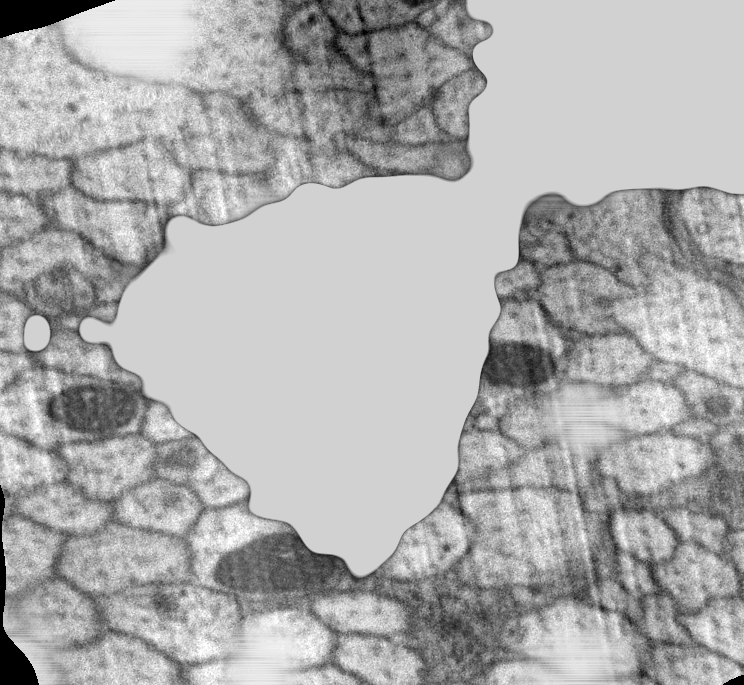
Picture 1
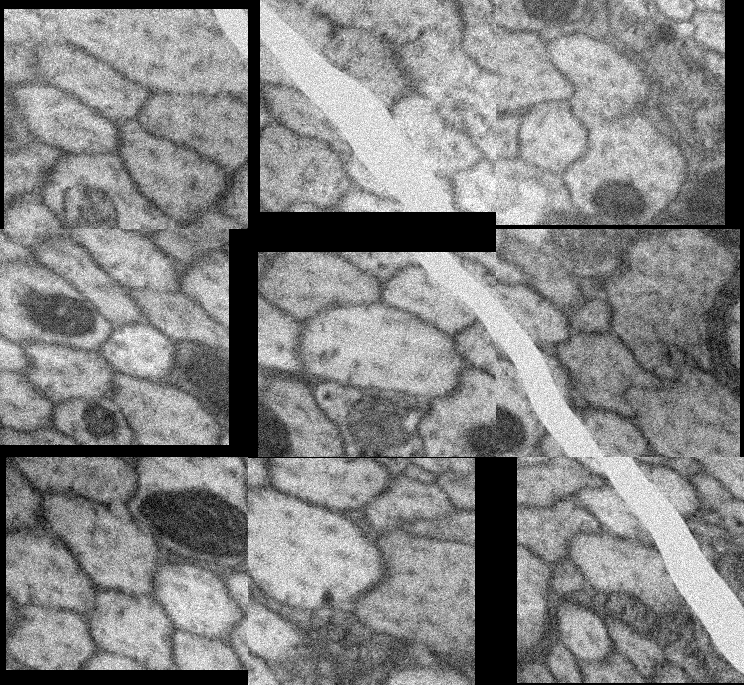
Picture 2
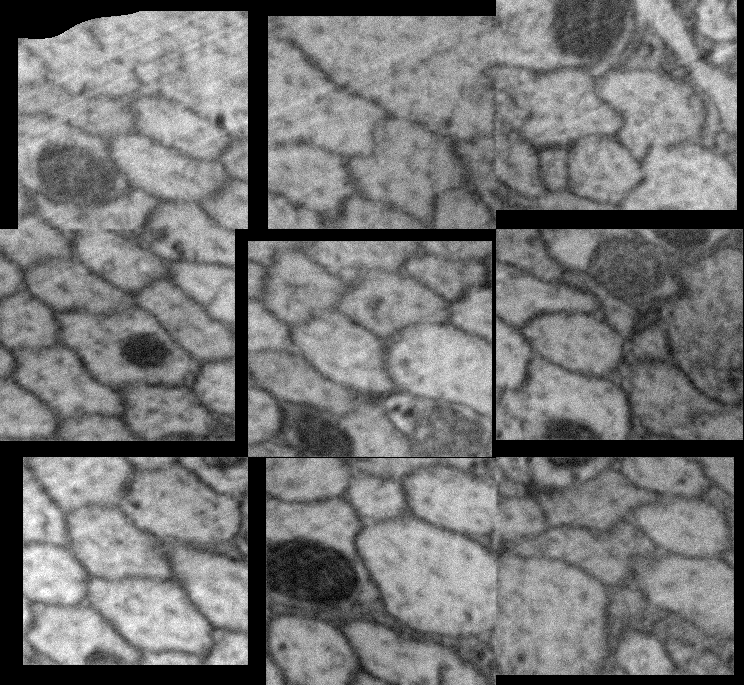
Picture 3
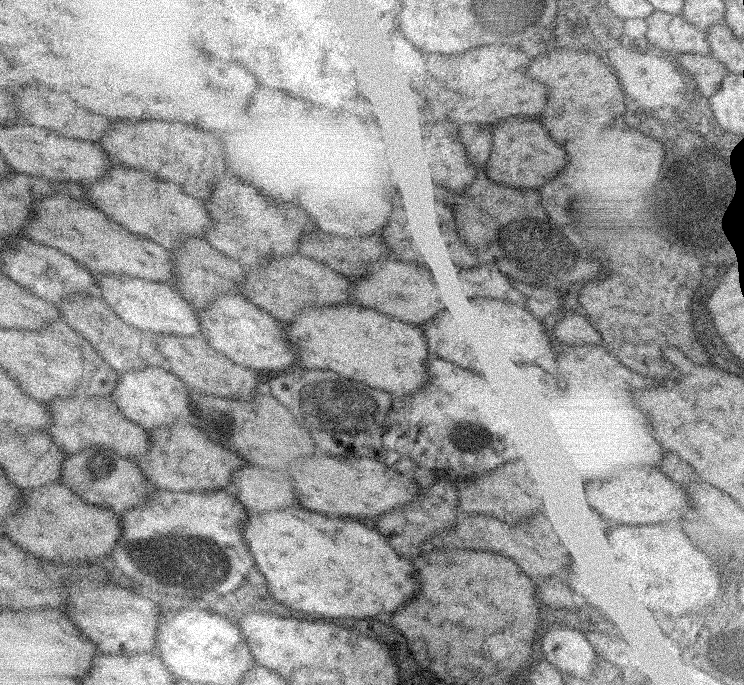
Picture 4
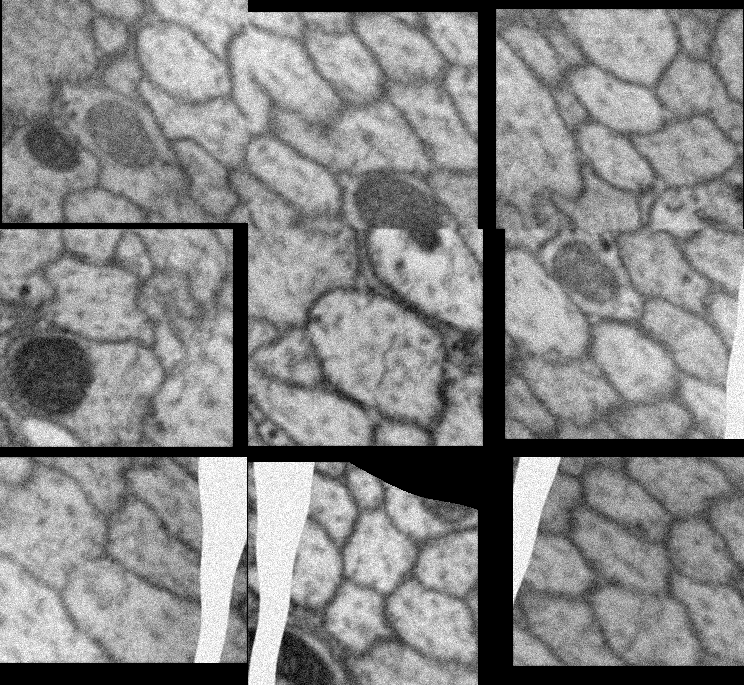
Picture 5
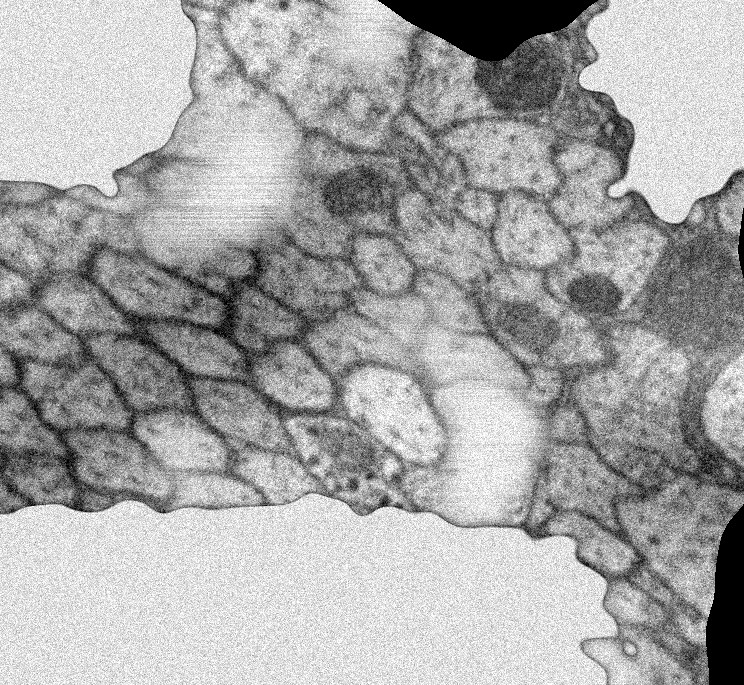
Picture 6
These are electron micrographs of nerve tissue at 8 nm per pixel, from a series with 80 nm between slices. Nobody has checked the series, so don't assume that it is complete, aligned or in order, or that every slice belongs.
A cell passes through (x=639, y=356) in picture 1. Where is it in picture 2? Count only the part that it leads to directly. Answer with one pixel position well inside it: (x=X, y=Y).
(x=602, y=436)

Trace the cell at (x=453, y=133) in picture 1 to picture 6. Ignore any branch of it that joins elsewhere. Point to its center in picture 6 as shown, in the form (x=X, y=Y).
(x=526, y=236)

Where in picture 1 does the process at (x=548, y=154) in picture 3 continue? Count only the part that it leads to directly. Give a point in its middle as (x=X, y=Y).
(x=420, y=128)

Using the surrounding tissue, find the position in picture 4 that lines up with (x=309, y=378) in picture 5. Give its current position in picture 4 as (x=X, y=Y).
(x=398, y=524)

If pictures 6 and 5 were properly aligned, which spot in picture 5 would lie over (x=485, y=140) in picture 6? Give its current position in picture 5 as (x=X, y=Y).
(x=97, y=317)

